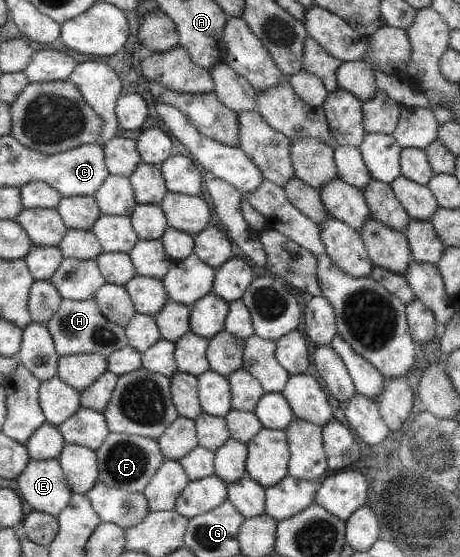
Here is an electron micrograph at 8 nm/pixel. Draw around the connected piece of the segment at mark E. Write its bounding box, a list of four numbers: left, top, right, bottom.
[16,458,75,517]

